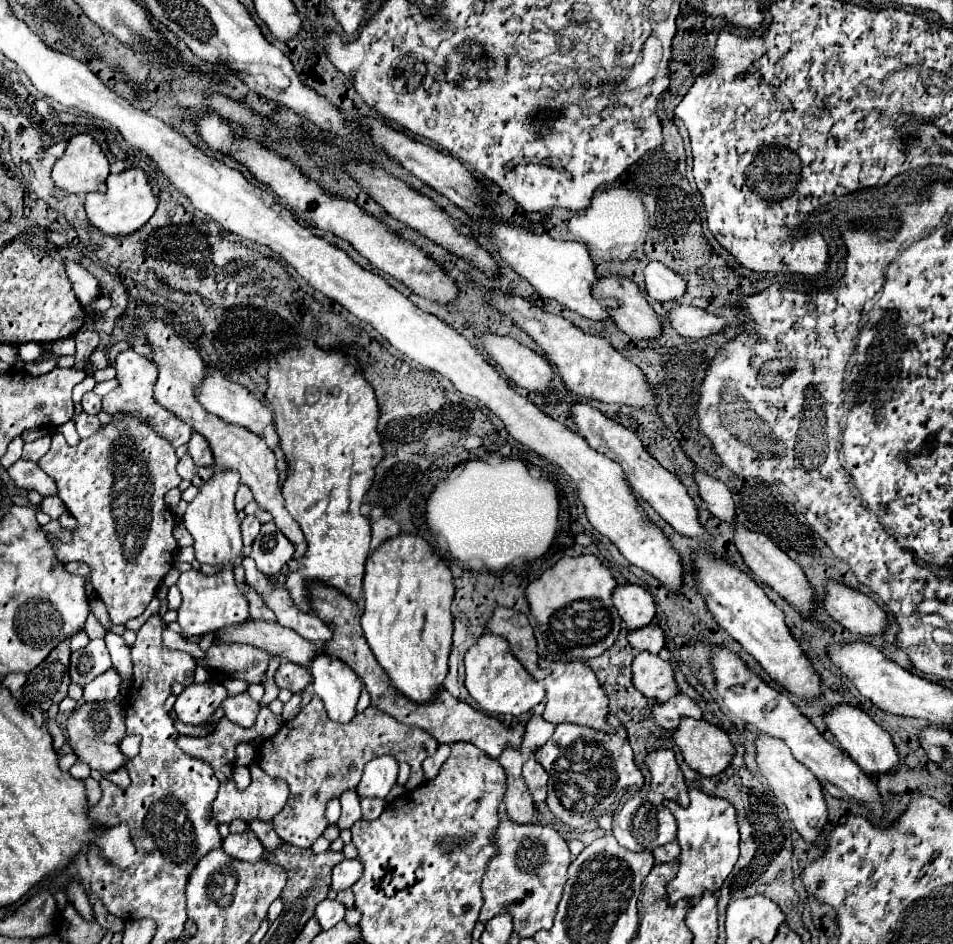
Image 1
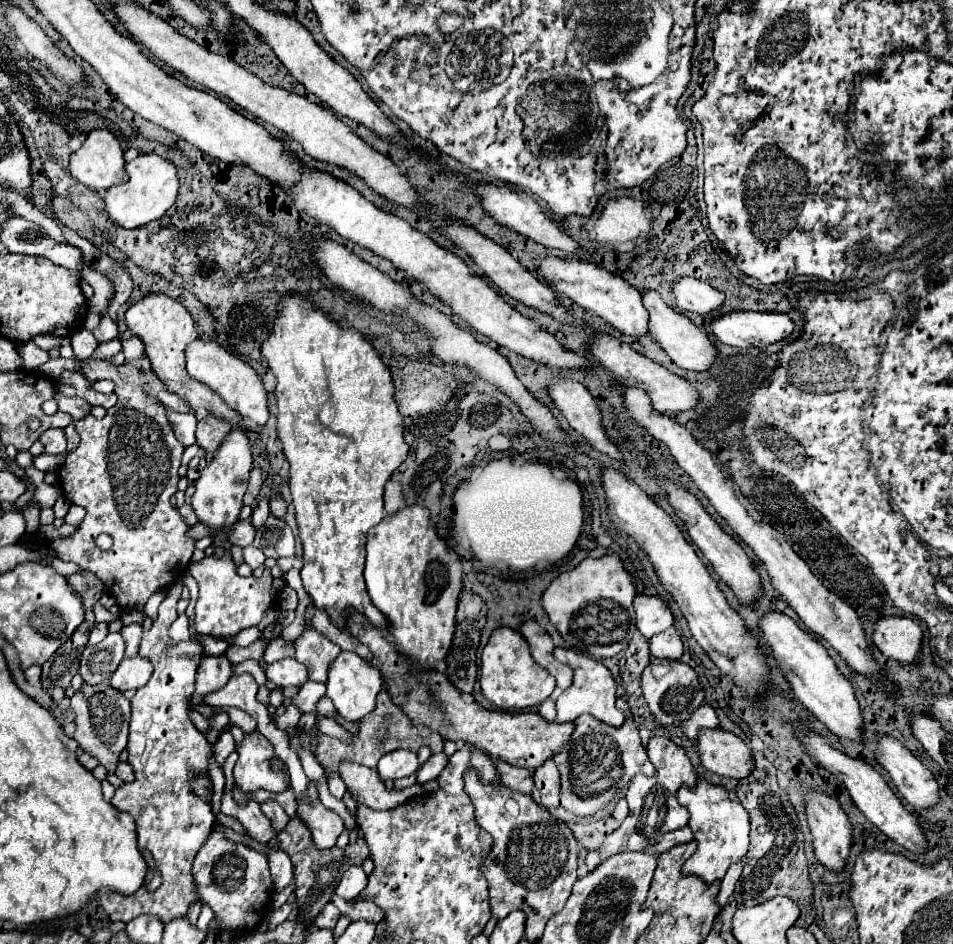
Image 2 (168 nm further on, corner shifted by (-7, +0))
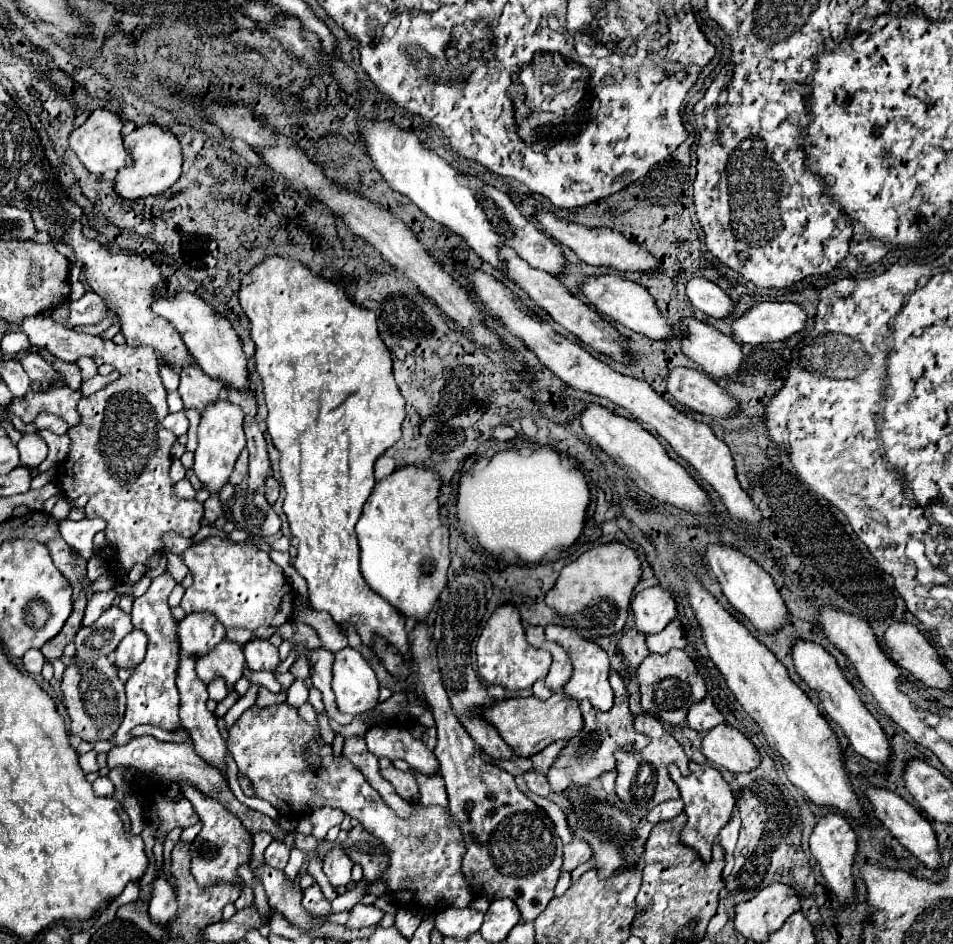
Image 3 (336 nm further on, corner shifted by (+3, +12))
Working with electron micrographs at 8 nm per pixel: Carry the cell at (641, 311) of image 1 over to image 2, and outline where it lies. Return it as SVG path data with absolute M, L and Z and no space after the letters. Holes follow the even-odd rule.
M640 290L642 294L642 302L644 306L648 308L650 312L650 322L648 322L648 336L672 358L674 364L678 364L680 368L684 370L696 370L696 372L702 372L702 370L708 370L712 360L716 358L716 348L712 346L712 340L710 336L696 328L684 314L676 312L674 308L666 306L666 302L660 298L658 292L654 290Z

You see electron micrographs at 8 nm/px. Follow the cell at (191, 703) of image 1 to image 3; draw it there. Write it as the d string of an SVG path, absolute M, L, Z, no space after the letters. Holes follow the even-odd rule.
M192 612L178 622L178 636L180 648L196 658L210 652L224 638L224 626L212 612Z

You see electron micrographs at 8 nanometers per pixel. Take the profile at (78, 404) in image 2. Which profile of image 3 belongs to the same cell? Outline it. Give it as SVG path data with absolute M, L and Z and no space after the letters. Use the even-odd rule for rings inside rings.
M34 352L22 354L22 356L20 356L20 364L22 364L22 368L26 370L26 374L30 376L30 380L42 380L42 382L52 382L52 380L56 380L54 368L52 368L42 356L38 356L38 354L34 354Z

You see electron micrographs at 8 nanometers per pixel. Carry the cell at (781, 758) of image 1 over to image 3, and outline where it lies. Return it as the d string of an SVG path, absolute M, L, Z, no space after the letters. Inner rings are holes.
M826 814L814 828L812 836L810 836L810 852L814 854L814 858L818 860L822 874L830 886L830 890L836 894L838 902L842 906L848 906L854 902L856 896L856 888L854 888L854 874L852 874L852 866L854 866L854 858L858 852L858 836L852 830L852 826L848 824L848 820L840 814Z

